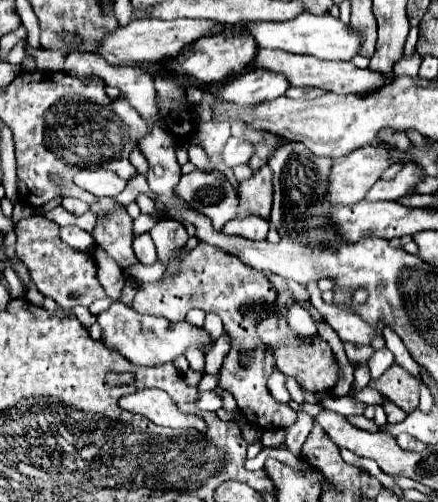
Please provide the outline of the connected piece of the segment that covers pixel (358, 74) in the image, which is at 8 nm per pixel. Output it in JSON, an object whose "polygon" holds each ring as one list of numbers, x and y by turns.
{"polygon":[[258,49,256,55,254,55,254,59,248,63,248,69,264,69,264,71,270,71,270,73,280,73,280,75,286,77,286,81,290,83,290,87,320,87,320,89,328,89,332,93,364,93,364,91,372,91,372,89,378,89,378,87,384,87,386,83,390,83,386,79,380,79,378,73,370,73,370,69,358,69,358,67,354,67,348,61,322,61,322,59,316,59,316,57,310,57,310,55,294,55,294,53,284,53,284,51,278,51,278,49,276,51,274,49]]}

